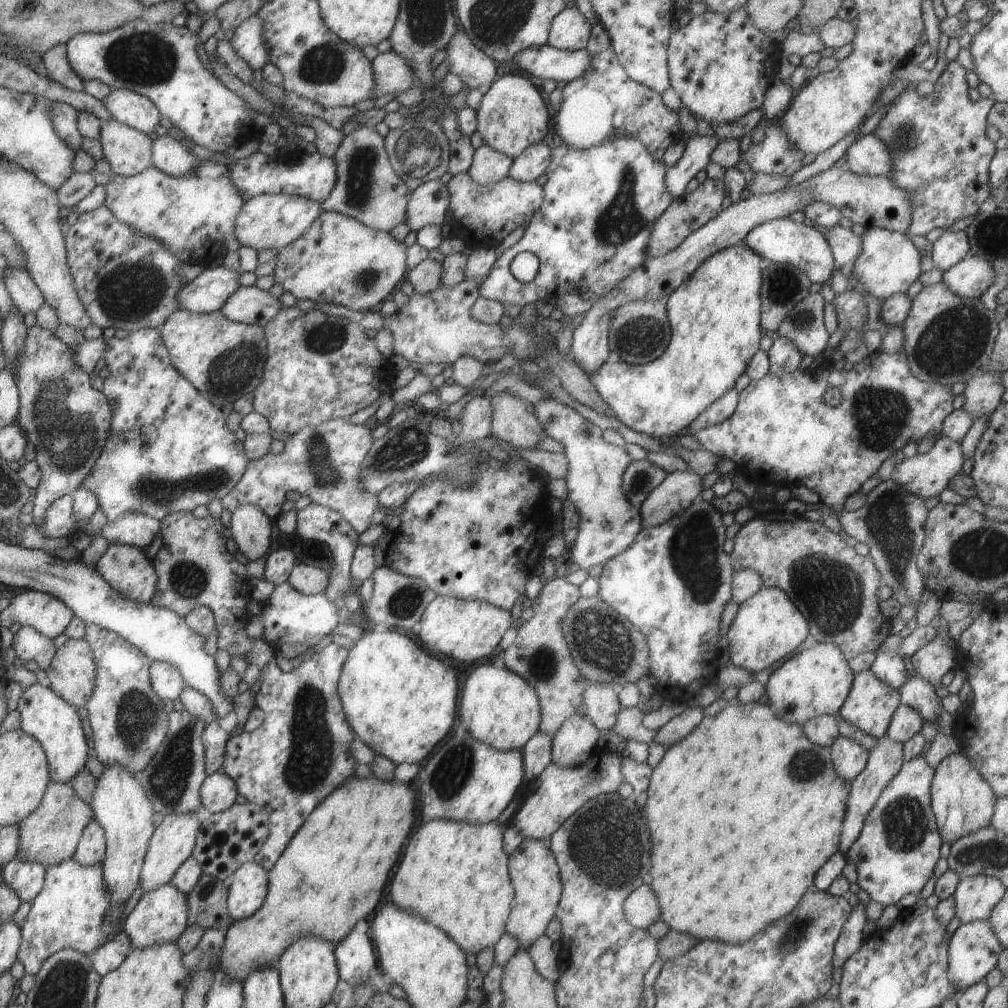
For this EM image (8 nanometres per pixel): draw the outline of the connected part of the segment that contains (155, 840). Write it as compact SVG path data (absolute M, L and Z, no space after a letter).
M196 811L166 815L162 824L155 829L147 849L140 884L144 893L155 890L161 885L171 883L178 868L191 856L200 834L201 823Z

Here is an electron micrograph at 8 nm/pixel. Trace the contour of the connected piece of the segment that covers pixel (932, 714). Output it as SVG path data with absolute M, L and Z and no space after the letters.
M916 673L899 689L901 704L913 707L925 722L936 723L940 716L941 698L932 684Z

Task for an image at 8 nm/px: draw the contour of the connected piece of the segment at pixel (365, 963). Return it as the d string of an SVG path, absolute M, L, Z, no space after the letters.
M355 931L336 944L335 958L339 978L352 986L369 980L369 971L379 963L370 935Z

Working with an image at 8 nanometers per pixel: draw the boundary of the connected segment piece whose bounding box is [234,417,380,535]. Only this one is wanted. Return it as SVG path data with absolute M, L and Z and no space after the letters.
M341 417L322 422L316 428L304 426L298 433L290 436L283 446L282 453L268 454L262 460L250 461L244 475L234 488L234 496L238 503L258 506L276 529L282 506L287 500L286 493L288 491L298 492L302 496L308 496L312 503L339 511L352 528L361 535L372 525L373 514L380 508L377 495L366 491L361 483L362 462L375 442L372 433L365 424L354 425L349 422L348 418L342 419Z

